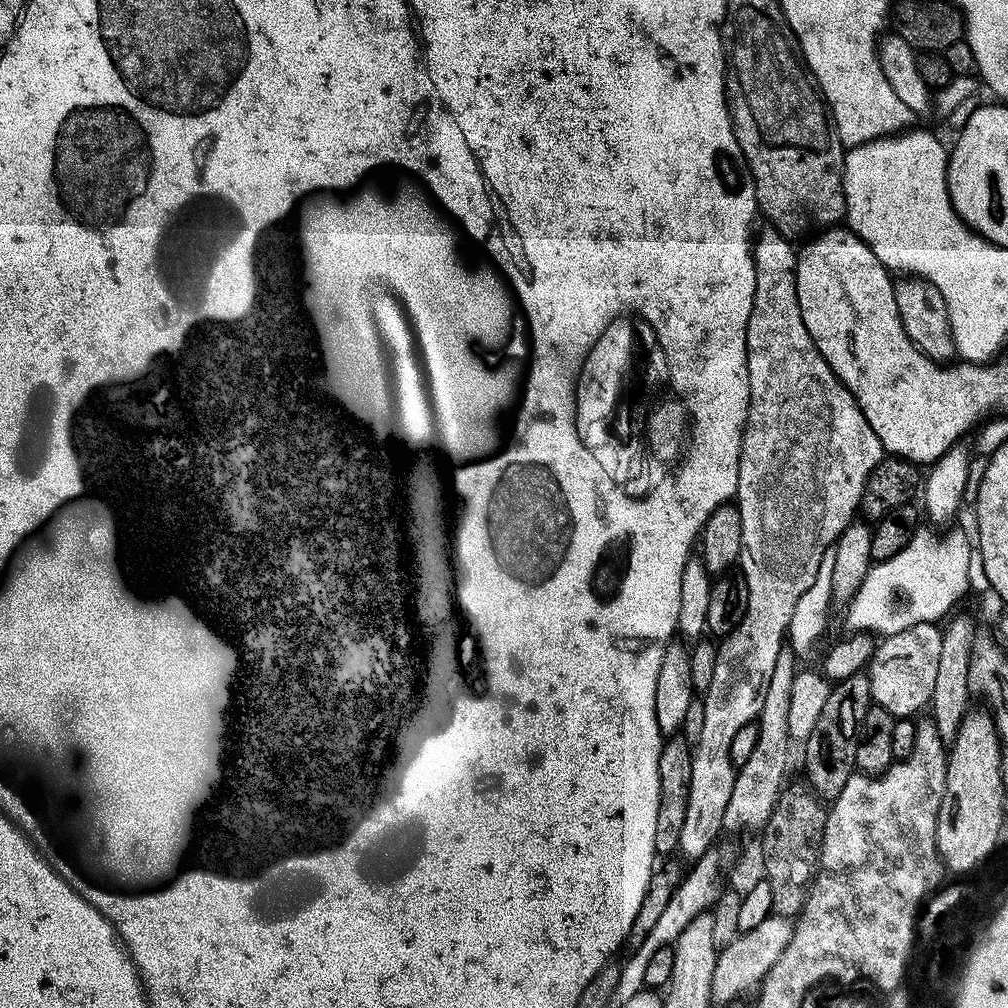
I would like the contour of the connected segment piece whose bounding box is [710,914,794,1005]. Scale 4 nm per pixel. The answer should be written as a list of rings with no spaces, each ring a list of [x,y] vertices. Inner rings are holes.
[[[773,914],[763,919],[761,925],[754,926],[753,930],[740,932],[728,947],[717,953],[711,979],[711,1001],[715,1005],[726,1004],[742,992],[759,985],[789,945],[793,930],[794,924],[789,917]]]

